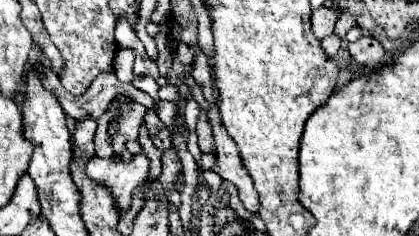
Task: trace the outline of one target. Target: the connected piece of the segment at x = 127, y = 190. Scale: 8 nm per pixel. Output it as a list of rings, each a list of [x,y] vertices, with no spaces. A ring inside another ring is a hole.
[[[144,152],[134,154],[128,162],[120,158],[98,158],[94,156],[88,160],[86,174],[98,182],[104,182],[106,186],[112,188],[114,198],[118,200],[120,212],[126,212],[130,208],[132,192],[134,188],[148,176],[150,170],[150,160],[146,158]]]

